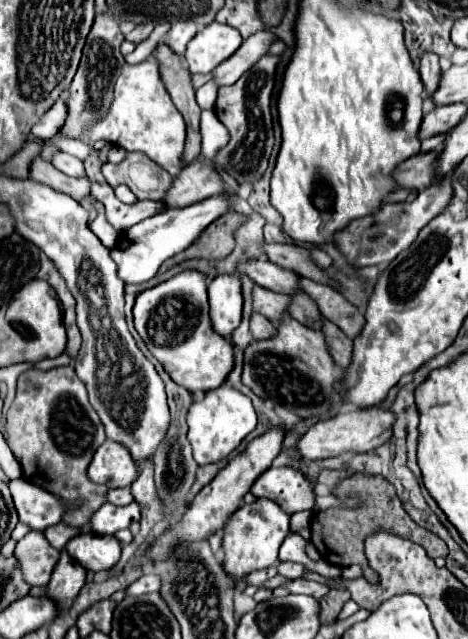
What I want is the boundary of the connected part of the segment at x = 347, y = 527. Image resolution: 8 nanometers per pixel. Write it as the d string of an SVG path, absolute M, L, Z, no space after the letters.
M355 474L347 480L343 480L337 486L335 496L345 498L345 496L355 496L361 500L361 508L357 510L339 510L339 508L329 508L325 512L317 512L311 518L311 542L315 544L315 548L319 550L321 558L335 564L335 566L351 566L351 564L359 564L363 568L363 576L369 582L377 582L377 574L369 568L367 560L365 560L365 552L363 552L363 542L369 534L377 532L377 530L389 530L401 538L407 538L419 546L425 548L425 552L429 554L429 558L437 558L437 556L447 556L447 544L435 536L433 532L421 528L419 524L415 524L409 514L405 512L403 504L399 502L395 488L383 480L381 476L363 476L363 474Z

